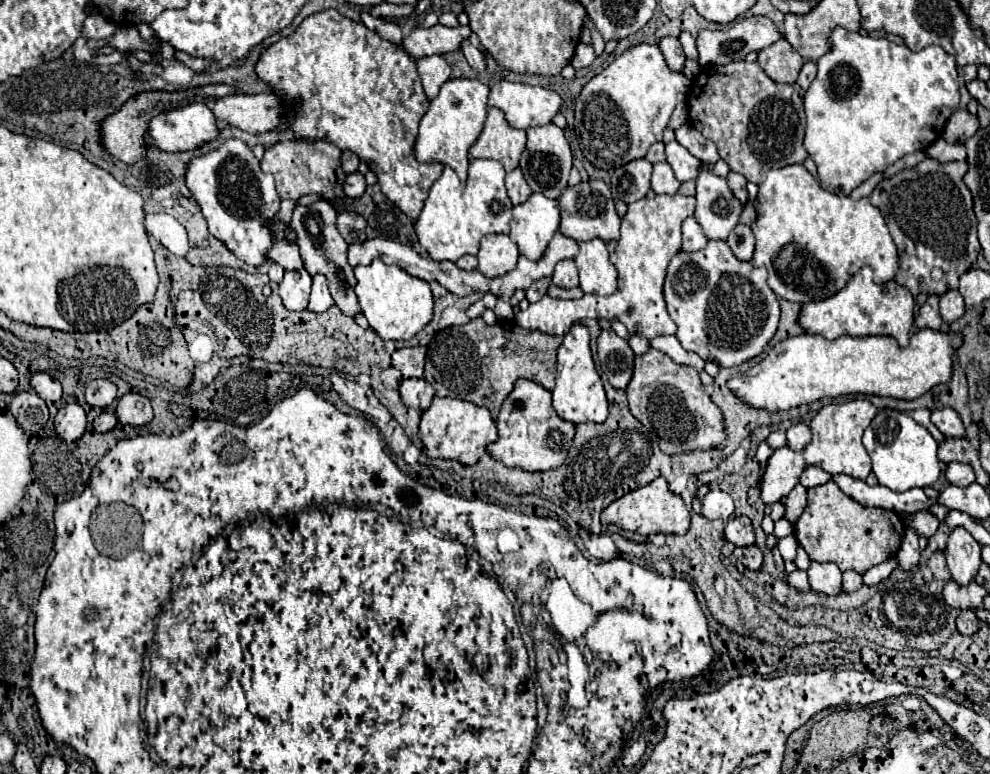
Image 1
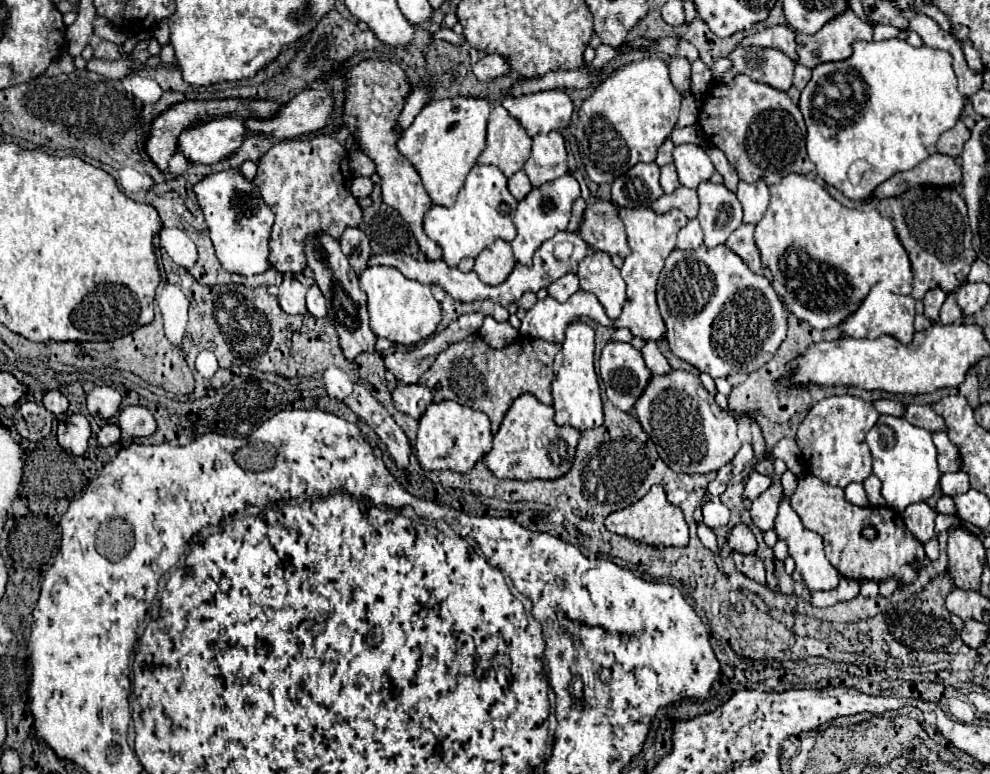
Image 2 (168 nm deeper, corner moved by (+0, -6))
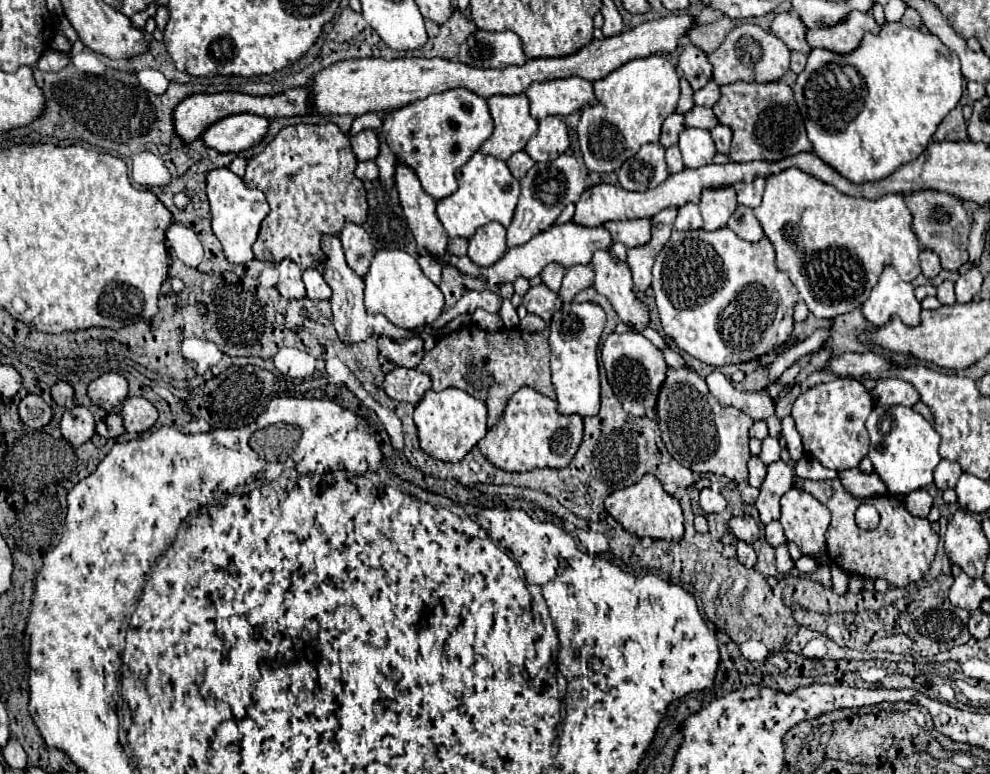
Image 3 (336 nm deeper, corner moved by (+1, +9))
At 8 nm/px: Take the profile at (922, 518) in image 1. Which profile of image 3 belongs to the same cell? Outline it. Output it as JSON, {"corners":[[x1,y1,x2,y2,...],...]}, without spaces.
{"corners":[[917,489,905,497,905,507,915,517,927,517,931,505,933,505,933,499,925,489]]}

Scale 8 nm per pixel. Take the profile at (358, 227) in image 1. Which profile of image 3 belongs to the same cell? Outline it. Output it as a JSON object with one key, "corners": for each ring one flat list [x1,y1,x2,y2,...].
{"corners":[[347,223,341,231,341,243,343,243,347,265,359,277,365,277,369,271,371,257,373,257,373,245,371,245,371,239,365,233,365,229,361,225]]}

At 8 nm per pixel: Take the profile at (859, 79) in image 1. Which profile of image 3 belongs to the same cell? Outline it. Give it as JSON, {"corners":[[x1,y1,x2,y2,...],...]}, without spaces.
{"corners":[[887,23,879,35,867,33,853,53,839,55,827,49,813,49,805,69,797,77,793,93,815,155,849,181,865,183,891,175,897,167,913,161,927,149,937,125,961,99,963,75,959,57,939,37,907,29,901,23]]}

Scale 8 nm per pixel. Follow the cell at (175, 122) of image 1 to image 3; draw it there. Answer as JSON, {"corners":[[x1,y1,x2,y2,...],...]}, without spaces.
{"corners":[[239,113,211,125,201,135,201,139,205,141,207,147,217,149,219,153,241,153,245,149,259,145,267,129,269,129,267,117]]}

